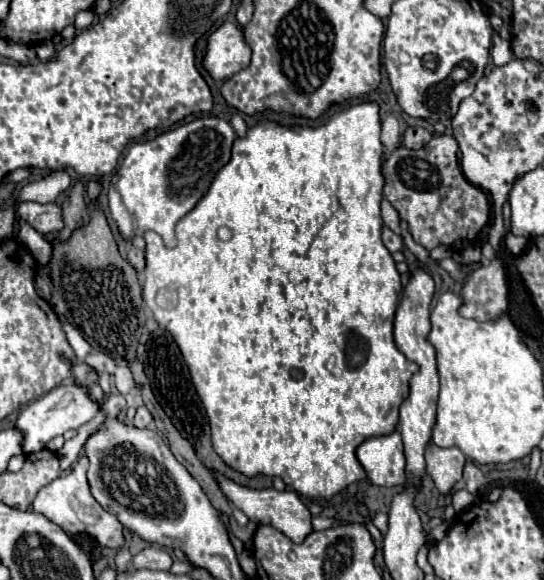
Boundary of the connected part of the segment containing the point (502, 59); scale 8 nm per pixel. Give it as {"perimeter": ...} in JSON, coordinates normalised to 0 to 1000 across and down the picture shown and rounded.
{"perimeter":[[[914,57],[906,60],[906,81],[903,81],[903,102],[914,116],[921,112],[932,112],[939,102],[943,102],[943,91],[939,91],[939,78],[936,71],[921,67]]]}

